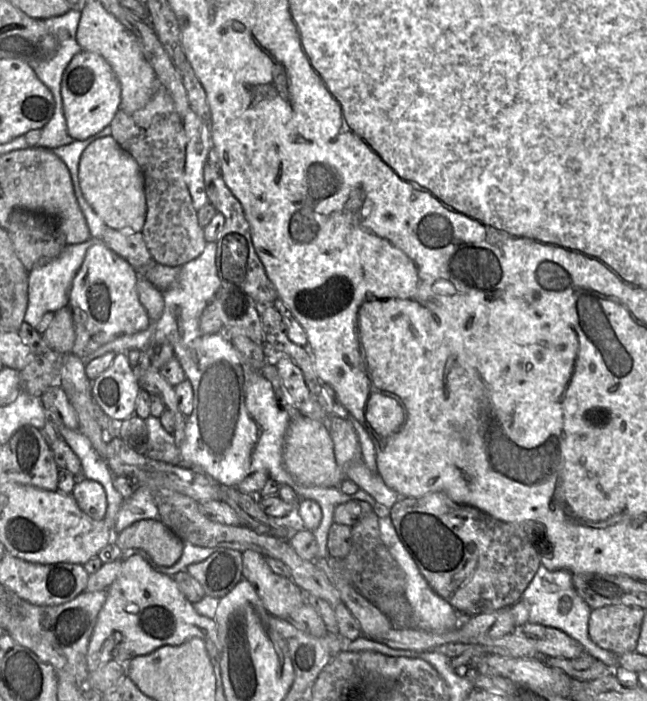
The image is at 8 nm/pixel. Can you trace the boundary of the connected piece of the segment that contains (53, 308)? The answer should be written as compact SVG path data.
M90 237L82 243L66 244L61 253L48 263L34 268L28 274L28 305L24 321L36 328L47 312L56 313L68 307L73 280L81 267L88 248L102 239Z

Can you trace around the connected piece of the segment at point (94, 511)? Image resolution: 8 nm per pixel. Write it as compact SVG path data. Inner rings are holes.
M79 478L71 494L83 512L95 520L104 520L107 511L107 496L104 487L99 482Z

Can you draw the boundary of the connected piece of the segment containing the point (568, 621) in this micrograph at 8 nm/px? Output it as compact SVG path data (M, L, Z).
M541 564L521 598L521 600L529 605L528 622L559 629L581 644L587 653L593 657L608 666L618 667L617 655L599 647L590 638L588 622L592 609L574 588L572 575L568 570L550 571Z

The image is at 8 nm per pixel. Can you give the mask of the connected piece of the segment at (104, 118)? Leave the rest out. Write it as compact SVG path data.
M82 50L63 72L61 97L69 135L74 140L86 140L110 125L120 108L121 88L111 66L101 55Z

